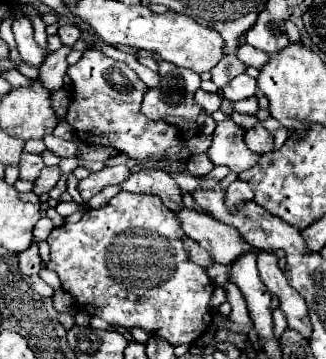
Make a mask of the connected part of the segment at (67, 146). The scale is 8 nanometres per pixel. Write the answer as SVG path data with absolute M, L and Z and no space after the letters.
M47 134L47 138L43 138L43 142L45 142L47 150L51 150L51 152L55 152L57 156L63 156L63 158L67 158L67 156L77 156L77 152L79 152L77 142L73 142L73 140L63 140L63 138L57 138L57 136L53 136L53 134Z

